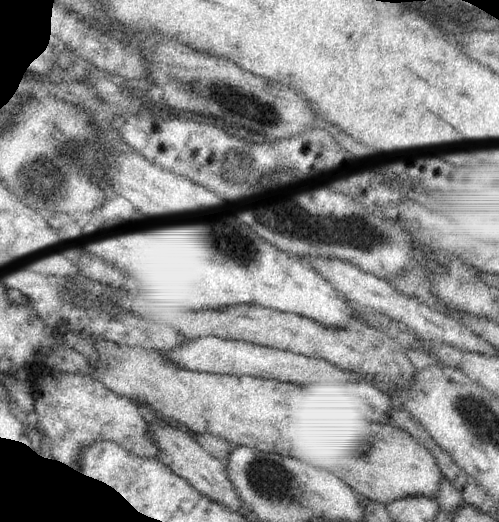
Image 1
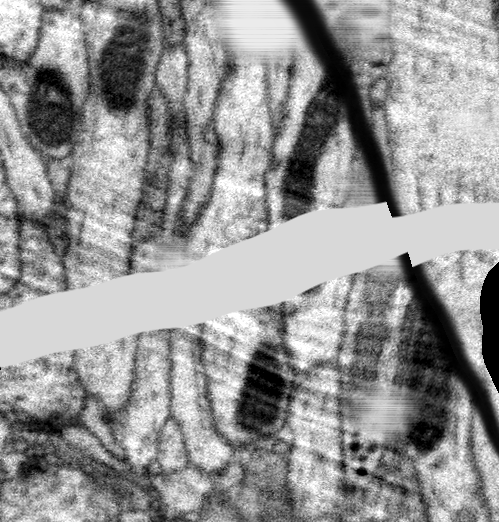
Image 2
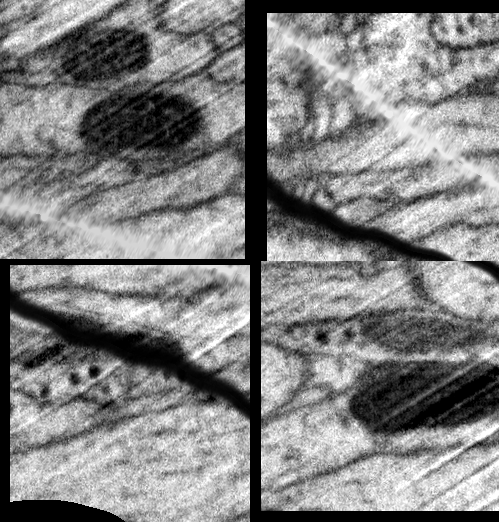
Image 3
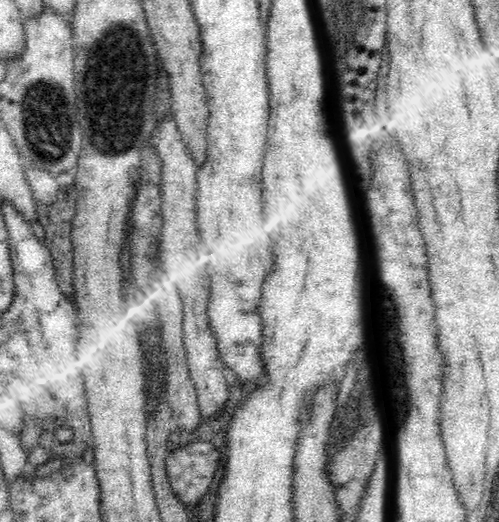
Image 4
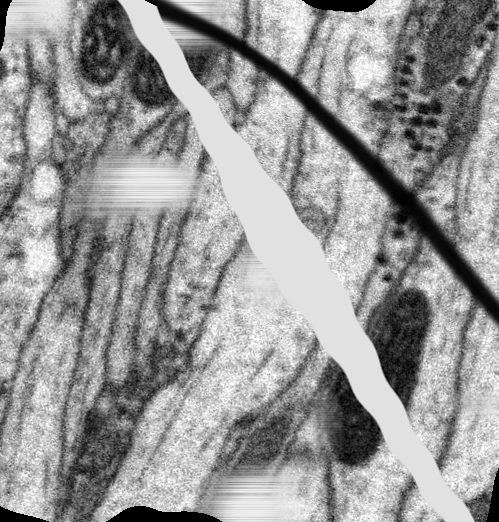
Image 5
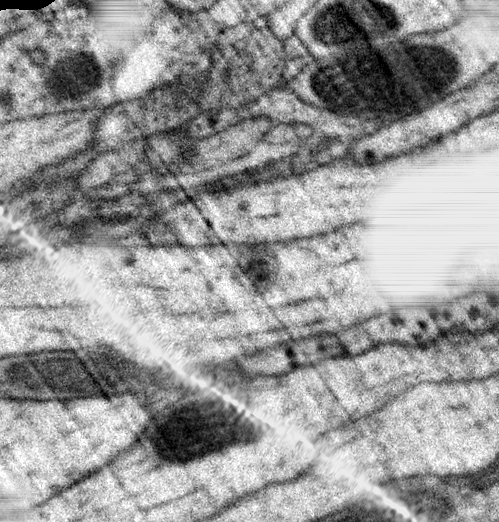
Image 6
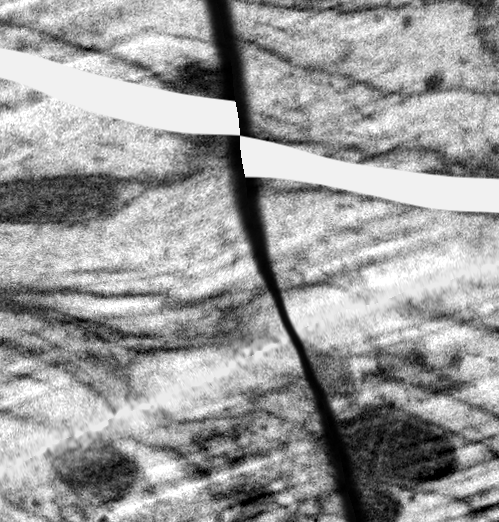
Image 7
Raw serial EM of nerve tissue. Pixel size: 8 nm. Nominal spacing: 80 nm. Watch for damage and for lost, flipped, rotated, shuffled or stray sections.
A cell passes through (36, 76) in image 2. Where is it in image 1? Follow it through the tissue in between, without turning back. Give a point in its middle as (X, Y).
(282, 490)

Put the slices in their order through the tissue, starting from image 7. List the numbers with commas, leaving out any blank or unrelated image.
7, 6, 5, 4, 3, 2, 1

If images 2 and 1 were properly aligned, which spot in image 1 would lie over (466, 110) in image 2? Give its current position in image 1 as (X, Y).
(474, 113)

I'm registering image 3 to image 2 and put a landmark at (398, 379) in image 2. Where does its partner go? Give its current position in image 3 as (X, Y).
(424, 369)

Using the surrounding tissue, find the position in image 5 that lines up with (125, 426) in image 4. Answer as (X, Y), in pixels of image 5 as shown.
(49, 388)

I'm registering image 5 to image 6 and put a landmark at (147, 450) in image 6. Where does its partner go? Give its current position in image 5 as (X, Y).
(347, 447)

